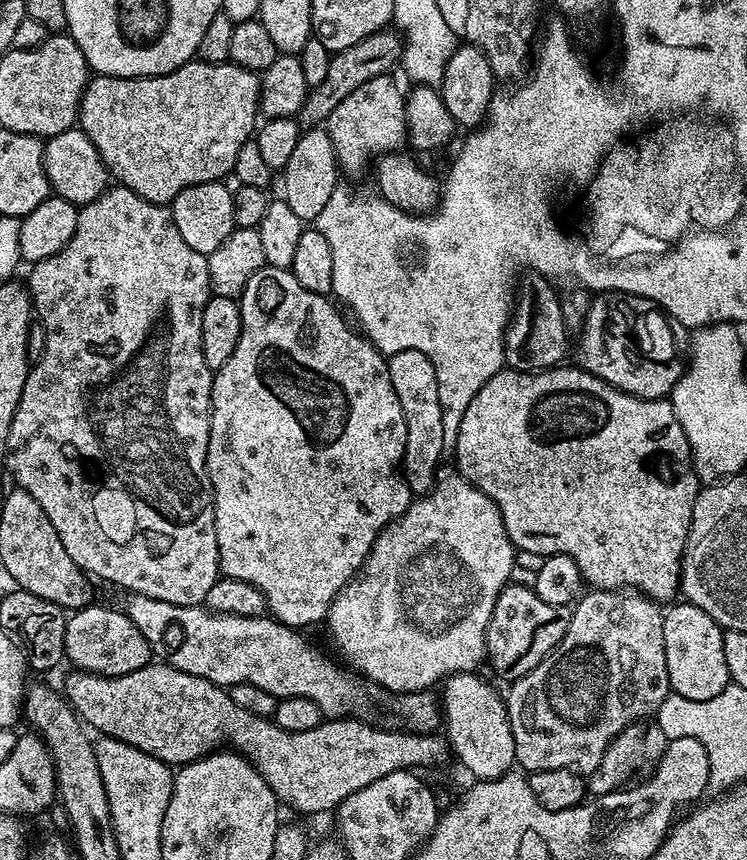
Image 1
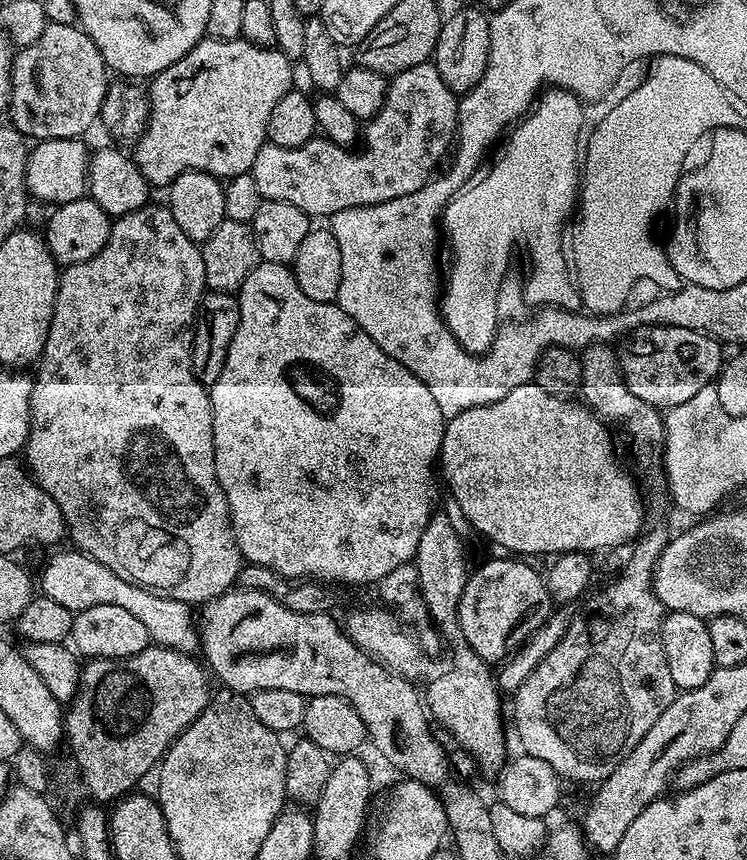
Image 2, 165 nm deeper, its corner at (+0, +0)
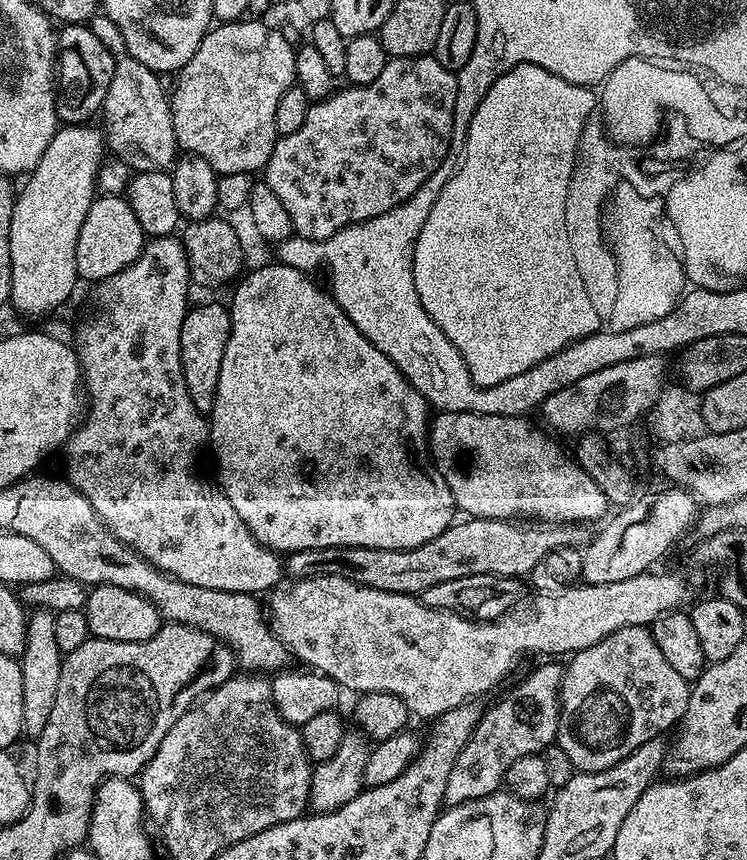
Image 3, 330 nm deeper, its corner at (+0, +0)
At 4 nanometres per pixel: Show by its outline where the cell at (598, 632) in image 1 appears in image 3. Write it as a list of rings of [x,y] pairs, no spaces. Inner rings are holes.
[[[626,626],[622,630],[618,630],[614,634],[602,638],[602,642],[598,642],[586,650],[575,653],[568,662],[569,664],[566,664],[564,668],[564,677],[560,683],[560,725],[556,731],[556,744],[558,748],[564,751],[565,758],[573,764],[573,769],[582,772],[606,770],[610,766],[622,762],[622,758],[634,754],[634,750],[638,750],[638,746],[650,742],[655,736],[664,736],[667,733],[667,728],[669,730],[675,729],[679,725],[680,719],[686,714],[688,694],[690,691],[689,681],[684,680],[682,674],[678,674],[678,670],[674,670],[674,666],[670,666],[670,662],[666,662],[666,654],[662,654],[662,650],[658,650],[658,642],[652,637],[651,627]]]

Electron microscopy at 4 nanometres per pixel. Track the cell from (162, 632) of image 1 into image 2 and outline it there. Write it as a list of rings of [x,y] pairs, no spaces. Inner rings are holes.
[[[71,551],[56,552],[45,562],[40,580],[38,576],[38,588],[43,595],[54,598],[54,602],[66,606],[66,610],[74,614],[90,610],[90,606],[122,606],[122,610],[134,614],[134,618],[139,618],[142,626],[146,626],[148,639],[153,645],[189,654],[197,651],[200,634],[193,609],[189,605],[159,595],[151,588],[143,588],[128,578],[118,578],[110,566],[102,566],[102,562],[85,552]]]

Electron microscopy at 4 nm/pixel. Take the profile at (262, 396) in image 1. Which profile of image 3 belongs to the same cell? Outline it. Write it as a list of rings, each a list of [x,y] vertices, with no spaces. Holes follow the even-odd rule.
[[[279,262],[264,264],[235,285],[230,311],[232,329],[230,342],[226,342],[226,354],[222,354],[222,370],[218,374],[218,394],[210,413],[210,449],[216,455],[216,476],[220,491],[230,498],[230,506],[238,510],[238,518],[246,522],[250,534],[262,546],[277,554],[315,548],[349,548],[366,546],[378,550],[402,550],[422,546],[430,538],[438,538],[454,523],[458,509],[450,494],[450,486],[430,459],[428,430],[430,427],[430,405],[428,399],[350,322],[350,318],[338,306],[331,291],[319,288],[313,277]]]

